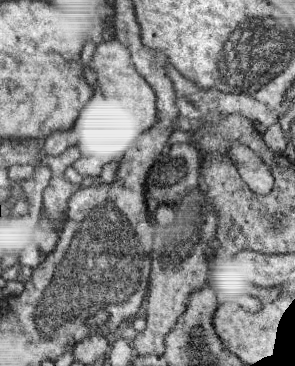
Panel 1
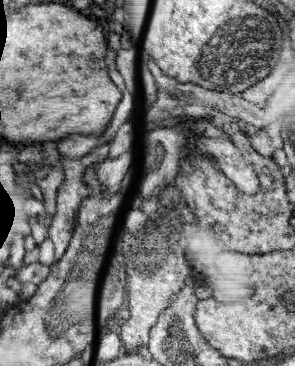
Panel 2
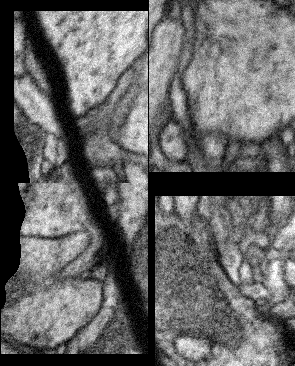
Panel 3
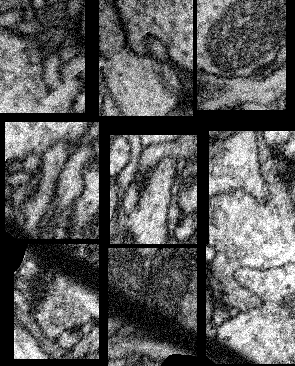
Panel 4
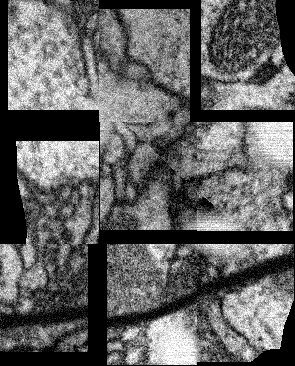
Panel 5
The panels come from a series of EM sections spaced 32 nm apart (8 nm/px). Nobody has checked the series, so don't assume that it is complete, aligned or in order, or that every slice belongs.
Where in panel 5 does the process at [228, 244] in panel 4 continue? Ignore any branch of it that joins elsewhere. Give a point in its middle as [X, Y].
[237, 215]

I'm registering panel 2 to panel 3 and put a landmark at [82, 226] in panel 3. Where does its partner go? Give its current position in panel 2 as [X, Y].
[225, 247]

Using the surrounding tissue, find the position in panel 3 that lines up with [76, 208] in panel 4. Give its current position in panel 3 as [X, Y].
[201, 225]

